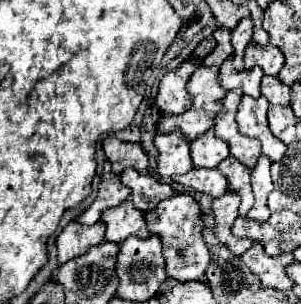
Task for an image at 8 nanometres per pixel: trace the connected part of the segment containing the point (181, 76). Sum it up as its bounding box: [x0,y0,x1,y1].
[156,39,216,115]

